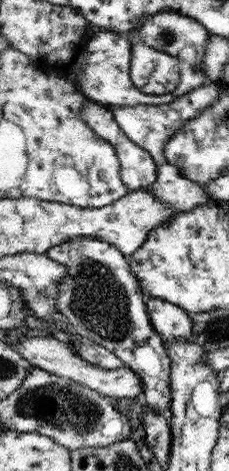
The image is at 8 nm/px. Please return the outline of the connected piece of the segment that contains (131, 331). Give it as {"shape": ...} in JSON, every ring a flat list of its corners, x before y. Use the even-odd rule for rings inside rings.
{"shape":[[81,238,72,239,68,243,63,245,56,246,52,249,48,256,57,260,57,262,62,263,65,267,69,268,70,271,70,279,67,281,67,285,64,288,64,291,59,295,59,310,61,313,65,315,70,323,74,326,76,332,82,335,85,341,97,342,107,348,112,350,115,354,119,355,123,361,126,362,127,366,135,369,141,377,143,377,143,381,145,381,145,394,144,394,144,402,145,406,149,406,153,408,155,412,167,412,167,410,171,411,171,406,174,405,175,395,173,390,173,381,172,381,172,355,169,355,167,352,168,345,163,339,163,335,159,333,157,329,155,329,154,318,151,317,150,306,145,302,145,293,143,294,143,285,142,282,139,281,139,277,135,275,131,262,127,262,127,255,125,255,121,250,119,250,118,246,107,242,105,239,95,240,95,242,91,242,91,240,82,240]]}

